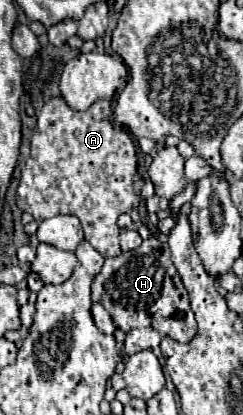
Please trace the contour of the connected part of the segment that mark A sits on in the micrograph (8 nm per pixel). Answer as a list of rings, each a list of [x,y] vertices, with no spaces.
[[[56,97],[56,99],[50,99],[38,115],[38,125],[30,139],[30,157],[26,161],[26,169],[22,173],[22,179],[16,191],[16,205],[22,211],[30,213],[38,223],[42,219],[48,219],[60,213],[76,215],[82,223],[86,241],[104,257],[116,257],[120,255],[120,245],[118,245],[120,229],[116,225],[116,219],[118,215],[130,213],[132,209],[138,207],[138,197],[132,191],[132,183],[138,179],[136,165],[138,165],[136,145],[126,129],[114,125],[112,103],[108,99],[96,101],[86,111],[74,111],[66,105],[62,97]]]

